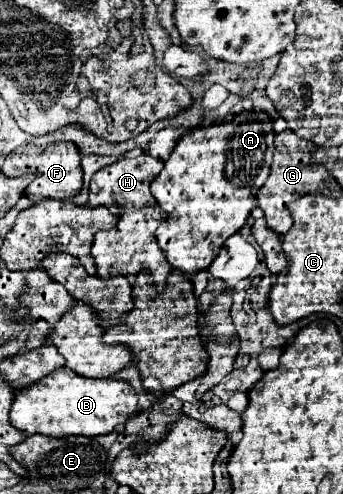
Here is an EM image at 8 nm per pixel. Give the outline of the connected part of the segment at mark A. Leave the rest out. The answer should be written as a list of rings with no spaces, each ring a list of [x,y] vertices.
[[[242,112],[234,116],[232,122],[196,128],[192,132],[186,132],[178,140],[170,158],[164,164],[164,170],[150,184],[152,196],[166,212],[164,226],[156,230],[156,240],[160,240],[160,248],[172,268],[194,274],[206,270],[212,264],[220,246],[246,224],[252,208],[256,208],[256,192],[270,176],[272,152],[274,130],[272,120],[266,112]]]

